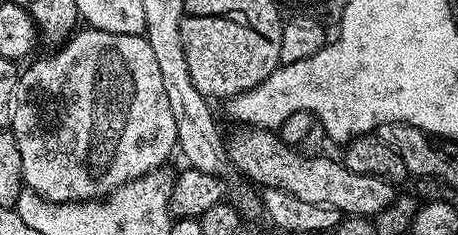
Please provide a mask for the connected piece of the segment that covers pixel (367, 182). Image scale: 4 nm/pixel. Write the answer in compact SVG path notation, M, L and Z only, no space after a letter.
M239 128L236 131L232 138L226 139L230 165L236 171L239 169L245 177L252 178L259 188L283 189L300 200L337 208L343 216L377 215L382 210L388 210L397 197L396 187L392 183L377 176L353 172L342 161L335 159L334 162L328 156L311 158L282 142L270 130Z

